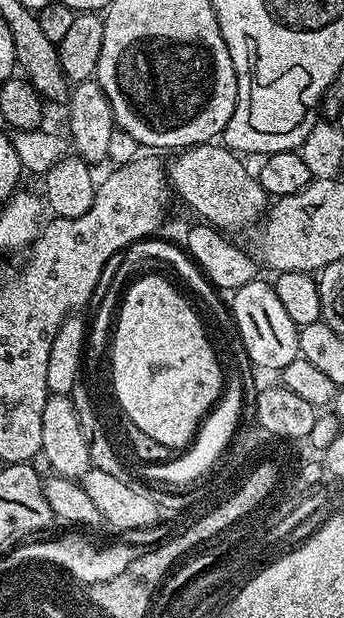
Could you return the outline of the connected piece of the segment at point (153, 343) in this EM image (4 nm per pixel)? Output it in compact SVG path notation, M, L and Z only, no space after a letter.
M141 275L128 284L126 291L123 293L122 303L118 308L118 315L114 320L114 331L110 336L110 339L112 338L112 388L116 391L114 400L120 404L122 410L128 412L128 416L131 422L134 422L136 431L140 436L150 434L150 438L155 440L159 447L164 450L173 450L172 448L184 450L192 443L193 436L199 431L204 417L215 407L217 400L219 400L221 391L225 386L226 376L222 370L220 373L220 368L216 365L216 352L212 349L207 334L204 333L205 321L198 315L195 307L189 306L189 297L184 297L170 281L163 280L160 276L150 275Z

